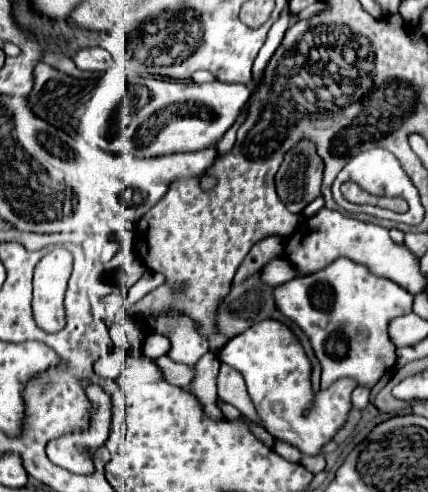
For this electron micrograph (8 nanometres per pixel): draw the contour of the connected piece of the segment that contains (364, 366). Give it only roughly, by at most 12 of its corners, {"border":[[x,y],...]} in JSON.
{"border":[[350,258],[274,288],[322,390],[394,368],[408,290]]}

